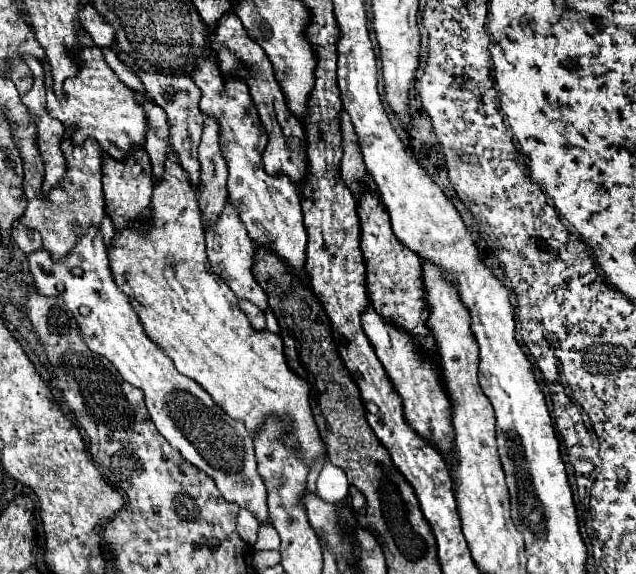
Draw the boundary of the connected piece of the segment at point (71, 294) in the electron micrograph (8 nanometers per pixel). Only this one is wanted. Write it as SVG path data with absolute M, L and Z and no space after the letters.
M90 224L86 234L78 238L74 250L60 262L52 262L50 254L40 248L28 254L28 266L34 276L34 286L42 296L56 296L56 284L66 284L62 298L80 326L82 340L94 354L108 358L122 380L144 392L150 418L170 446L174 446L184 460L206 472L216 482L224 500L250 510L262 524L270 522L266 486L256 468L254 434L246 430L242 420L230 418L200 384L182 376L172 360L142 332L128 296L114 284L100 228Z

